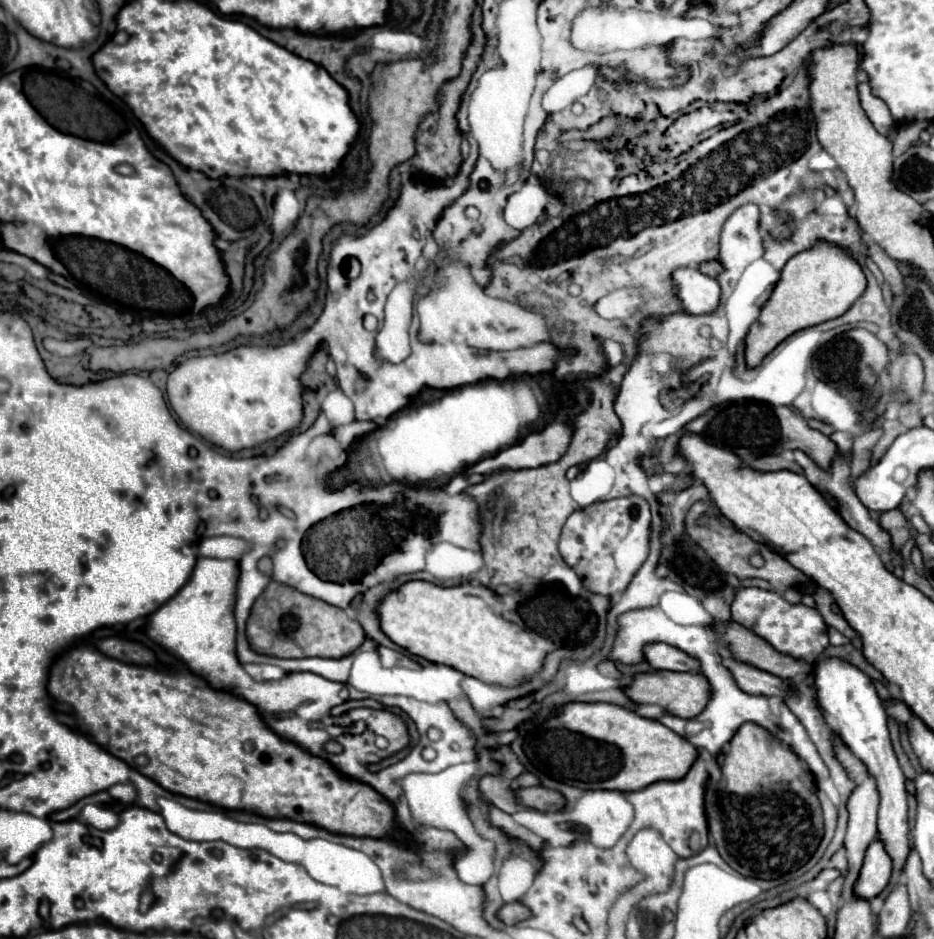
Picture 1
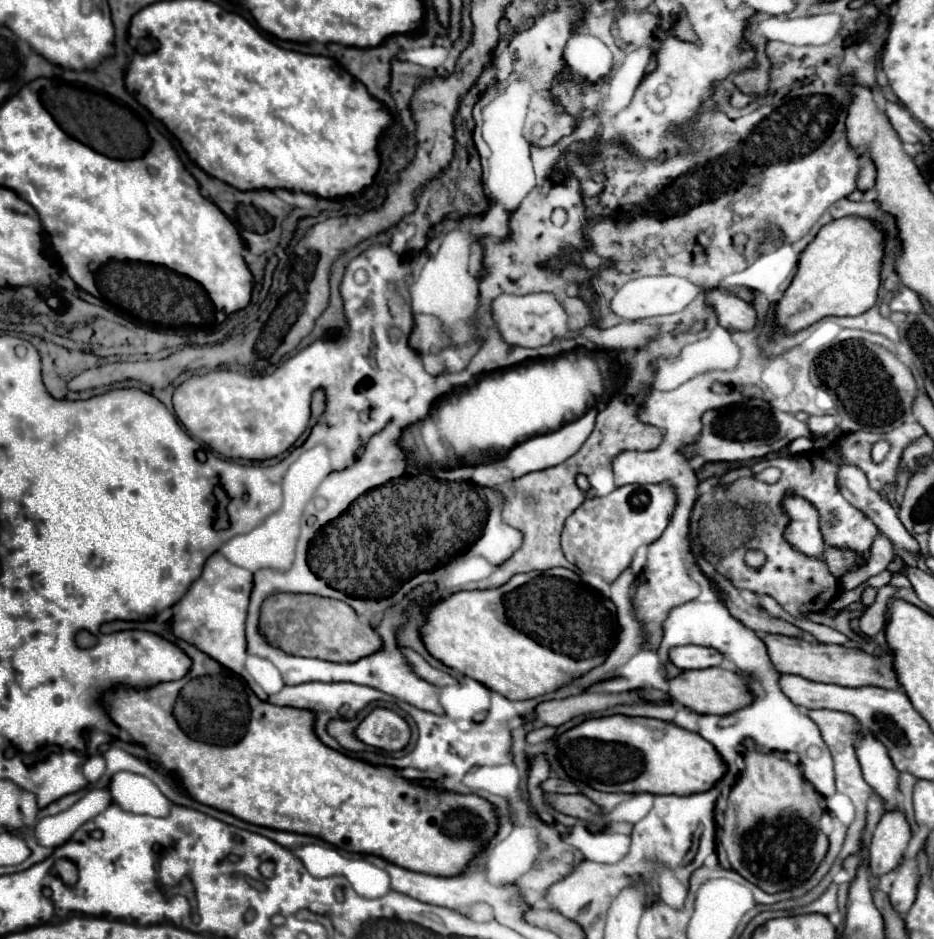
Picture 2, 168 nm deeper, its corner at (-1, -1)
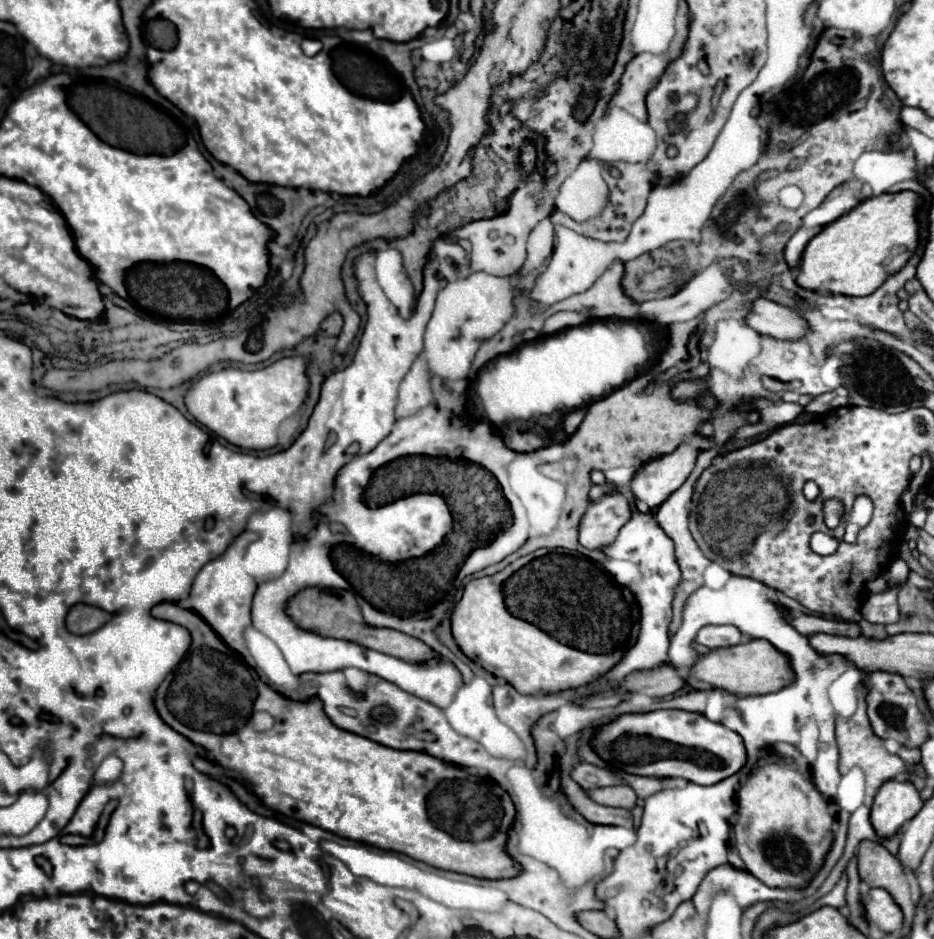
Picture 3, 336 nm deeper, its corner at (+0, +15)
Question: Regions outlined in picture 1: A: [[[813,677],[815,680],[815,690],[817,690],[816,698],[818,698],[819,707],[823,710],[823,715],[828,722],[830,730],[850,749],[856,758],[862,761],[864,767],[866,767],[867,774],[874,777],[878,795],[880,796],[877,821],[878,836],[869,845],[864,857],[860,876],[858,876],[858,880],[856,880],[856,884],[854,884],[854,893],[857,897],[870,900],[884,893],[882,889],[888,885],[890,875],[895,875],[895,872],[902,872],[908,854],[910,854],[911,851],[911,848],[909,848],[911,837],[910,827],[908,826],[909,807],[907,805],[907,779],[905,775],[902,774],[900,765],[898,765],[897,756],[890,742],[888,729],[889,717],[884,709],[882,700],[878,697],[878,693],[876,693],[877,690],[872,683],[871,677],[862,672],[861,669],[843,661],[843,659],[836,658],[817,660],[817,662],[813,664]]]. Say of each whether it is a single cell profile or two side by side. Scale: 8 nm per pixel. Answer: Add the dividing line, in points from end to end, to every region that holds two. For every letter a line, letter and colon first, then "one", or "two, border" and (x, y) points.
A: two, border (876, 838), (882, 842), (886, 853), (890, 857), (894, 872)

